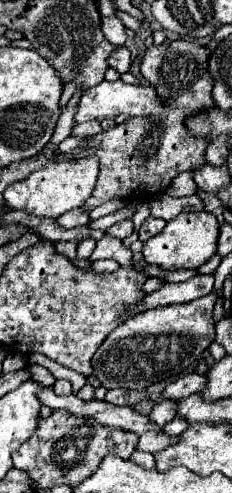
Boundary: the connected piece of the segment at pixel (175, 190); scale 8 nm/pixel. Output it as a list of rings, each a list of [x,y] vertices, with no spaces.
[[[182,172],[178,178],[172,180],[172,184],[166,188],[166,194],[172,196],[172,198],[178,198],[178,196],[188,196],[188,194],[194,194],[196,192],[196,184],[194,184],[194,176],[192,172]]]

